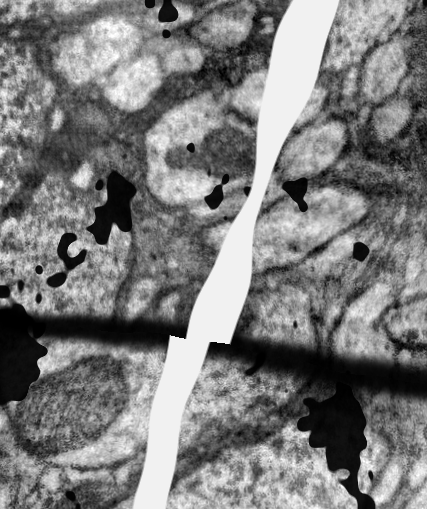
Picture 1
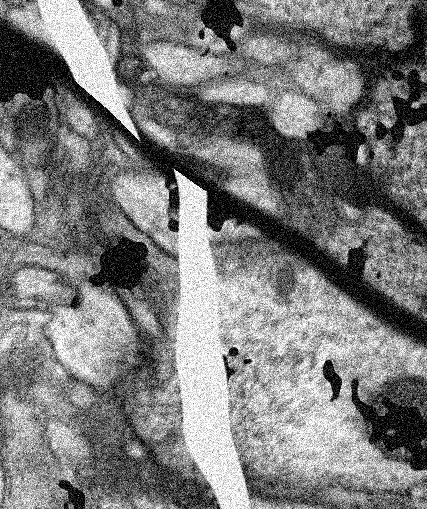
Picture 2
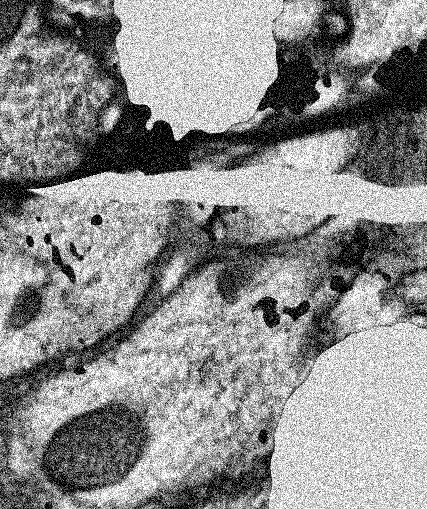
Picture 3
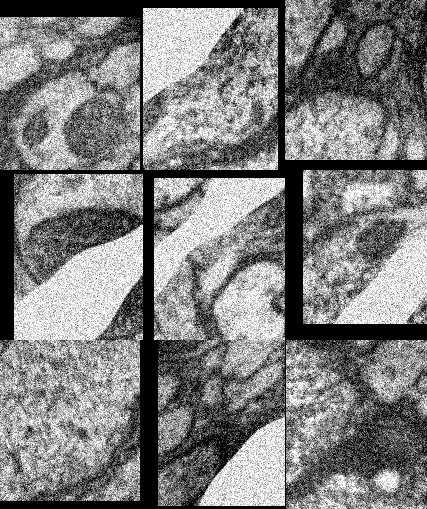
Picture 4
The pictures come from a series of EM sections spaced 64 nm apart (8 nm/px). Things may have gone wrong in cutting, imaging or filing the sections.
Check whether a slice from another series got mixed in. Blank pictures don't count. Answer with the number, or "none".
none

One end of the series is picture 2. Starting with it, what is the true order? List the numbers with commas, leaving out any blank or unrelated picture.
2, 3, 1, 4

